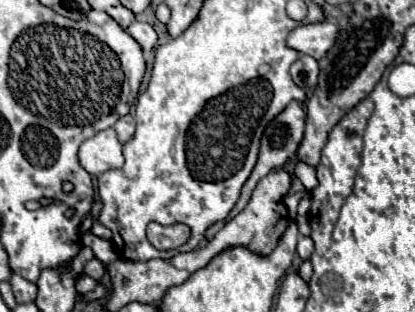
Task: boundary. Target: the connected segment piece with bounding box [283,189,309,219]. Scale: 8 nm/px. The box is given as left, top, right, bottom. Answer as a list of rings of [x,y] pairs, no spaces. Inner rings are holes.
[[[305,189],[305,191],[289,193],[289,195],[285,195],[285,197],[283,197],[283,203],[285,203],[285,207],[289,209],[289,217],[291,217],[291,219],[295,219],[295,215],[297,215],[297,205],[299,205],[299,201],[301,201],[307,193],[309,193],[309,191]]]

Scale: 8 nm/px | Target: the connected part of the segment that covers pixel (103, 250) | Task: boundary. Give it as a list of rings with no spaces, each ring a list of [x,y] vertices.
[[[91,231],[83,233],[83,245],[91,247],[91,249],[93,249],[93,253],[95,253],[95,257],[97,257],[97,259],[101,259],[103,263],[111,263],[111,261],[115,261],[115,259],[119,257],[111,241],[105,241],[105,239],[101,239],[101,237],[93,235]]]

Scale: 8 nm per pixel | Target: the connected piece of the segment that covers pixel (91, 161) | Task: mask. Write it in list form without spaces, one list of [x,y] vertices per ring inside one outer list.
[[[105,129],[81,145],[79,159],[91,175],[119,169],[123,165],[123,145],[113,129]]]

